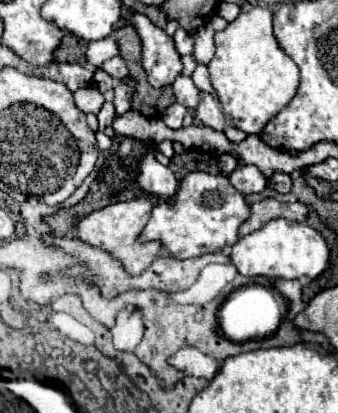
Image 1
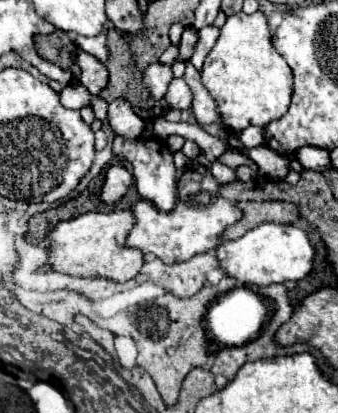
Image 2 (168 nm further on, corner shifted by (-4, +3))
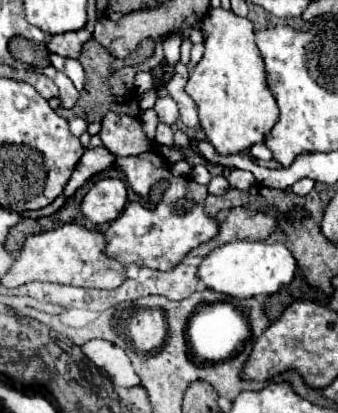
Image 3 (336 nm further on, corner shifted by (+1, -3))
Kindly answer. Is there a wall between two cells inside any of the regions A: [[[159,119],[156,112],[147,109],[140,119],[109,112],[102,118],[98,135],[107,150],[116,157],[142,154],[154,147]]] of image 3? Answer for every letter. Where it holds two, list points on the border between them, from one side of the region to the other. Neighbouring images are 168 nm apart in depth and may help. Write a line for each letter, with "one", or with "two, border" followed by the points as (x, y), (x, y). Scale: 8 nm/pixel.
A: two, border (140, 119), (141, 131), (153, 141)

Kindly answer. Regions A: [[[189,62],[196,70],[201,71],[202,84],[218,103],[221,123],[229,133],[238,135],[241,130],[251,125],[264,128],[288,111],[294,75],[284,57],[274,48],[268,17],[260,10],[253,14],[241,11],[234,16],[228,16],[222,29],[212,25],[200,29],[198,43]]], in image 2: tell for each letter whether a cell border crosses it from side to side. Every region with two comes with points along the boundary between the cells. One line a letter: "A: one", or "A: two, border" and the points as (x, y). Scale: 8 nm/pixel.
A: two, border (220, 29), (219, 35), (203, 59), (201, 70)

